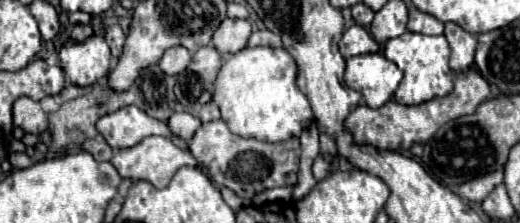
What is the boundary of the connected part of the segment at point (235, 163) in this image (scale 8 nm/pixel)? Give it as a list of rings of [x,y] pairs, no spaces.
[[[212,120],[202,124],[196,130],[196,136],[190,144],[192,156],[210,168],[212,184],[216,188],[226,186],[234,190],[242,198],[252,198],[256,192],[274,186],[292,186],[298,174],[298,160],[300,160],[300,140],[288,138],[280,144],[260,142],[256,138],[242,138],[228,130],[224,120]]]

